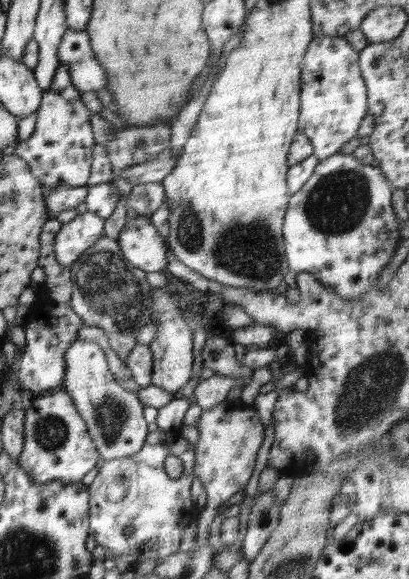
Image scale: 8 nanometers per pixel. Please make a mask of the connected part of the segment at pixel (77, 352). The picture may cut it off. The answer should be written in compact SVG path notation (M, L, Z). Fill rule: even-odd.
M77 338L70 343L64 360L66 373L60 389L66 391L74 400L74 406L84 420L100 458L108 461L136 454L144 446L149 433L142 414L145 406L138 393L116 383L114 374L108 369L104 351L92 340Z

